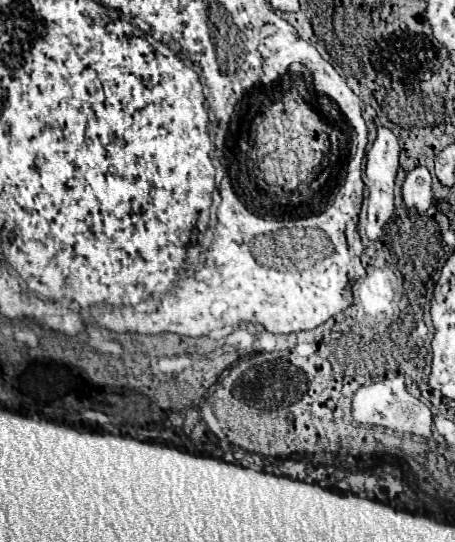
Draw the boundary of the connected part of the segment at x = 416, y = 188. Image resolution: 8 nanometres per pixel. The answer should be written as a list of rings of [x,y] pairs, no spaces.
[[[425,166],[411,170],[403,182],[403,202],[409,210],[425,212],[433,202],[431,192],[431,174]]]

